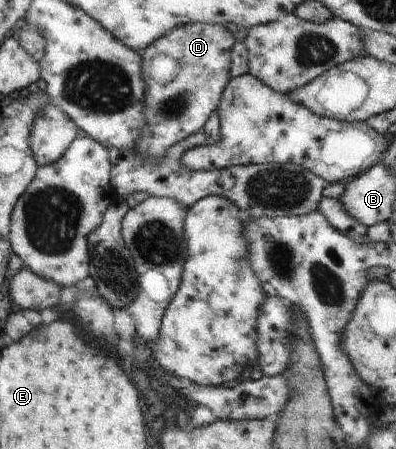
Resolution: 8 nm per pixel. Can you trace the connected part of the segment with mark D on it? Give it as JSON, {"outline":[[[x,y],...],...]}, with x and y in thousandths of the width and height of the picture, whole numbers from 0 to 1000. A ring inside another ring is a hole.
{"outline":[[[485,51],[434,65],[427,73],[409,78],[361,111],[356,118],[356,154],[366,171],[364,183],[369,185],[364,249],[374,265],[374,281],[359,294],[359,307],[343,325],[346,345],[359,352],[407,350],[409,341],[424,327],[452,318],[475,301],[487,301],[523,274],[528,258],[545,247],[558,209],[583,176],[583,107],[596,94],[588,76],[588,71],[573,67],[571,58],[553,53]],[[396,122],[422,122],[422,127],[432,127],[432,131],[447,136],[452,176],[432,176],[427,185],[404,187],[376,167],[381,131],[391,131]]]}

